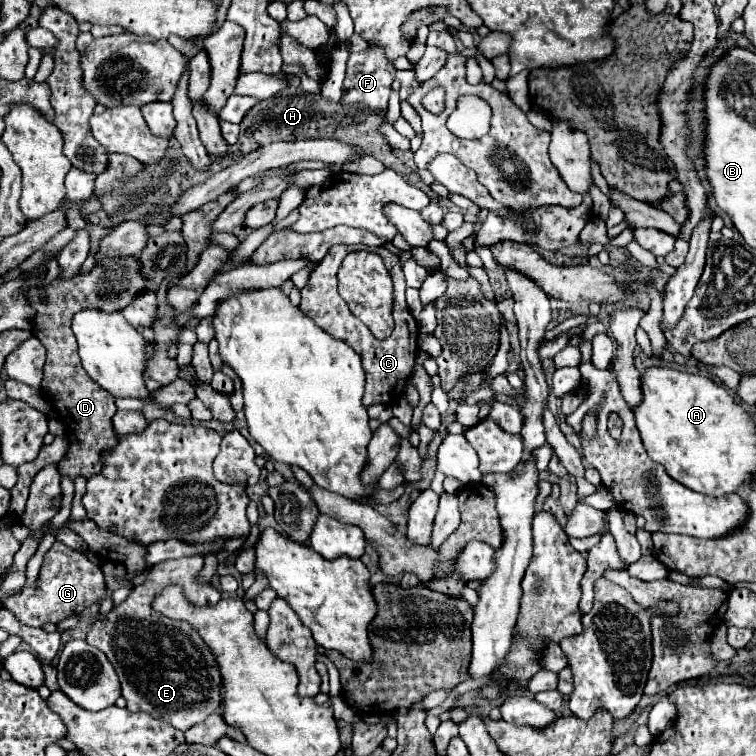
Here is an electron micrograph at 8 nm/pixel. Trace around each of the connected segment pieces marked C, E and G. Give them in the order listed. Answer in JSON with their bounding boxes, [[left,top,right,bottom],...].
[[300,244,418,406],[86,556,222,732],[6,542,106,626]]

